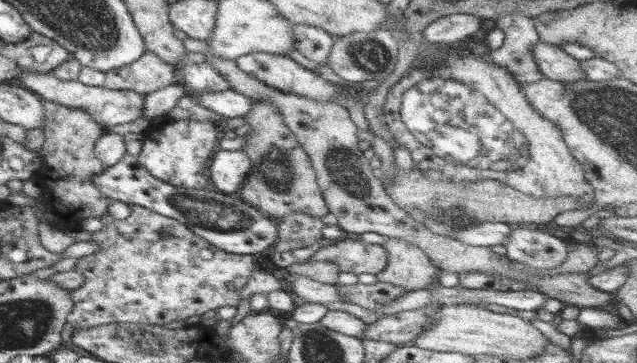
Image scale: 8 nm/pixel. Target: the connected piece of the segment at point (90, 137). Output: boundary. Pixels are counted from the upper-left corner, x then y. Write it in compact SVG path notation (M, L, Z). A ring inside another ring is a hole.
M44 100L41 101L41 105L45 118L40 129L45 135L45 141L38 151L42 156L43 163L30 178L38 185L38 188L42 189L42 196L36 199L37 203L43 205L44 187L50 187L54 193L62 194L60 209L66 207L66 211L74 219L100 217L106 212L108 198L92 185L91 179L105 167L92 153L94 143L105 132L104 127L96 123L86 111L58 106L56 103ZM52 175L56 175L54 177L56 183L48 185L48 179L52 181ZM44 177L48 177L48 179L44 179Z

